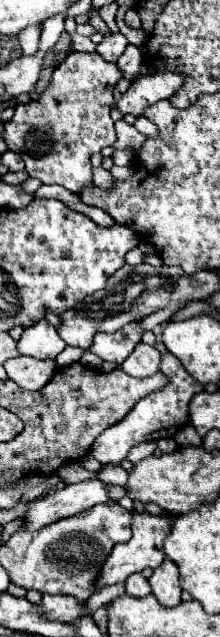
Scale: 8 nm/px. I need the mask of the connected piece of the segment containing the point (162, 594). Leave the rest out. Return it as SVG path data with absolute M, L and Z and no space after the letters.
M164 561L160 567L154 569L152 577L148 579L152 585L154 597L164 607L176 607L180 603L180 583L178 583L178 569L174 563Z

